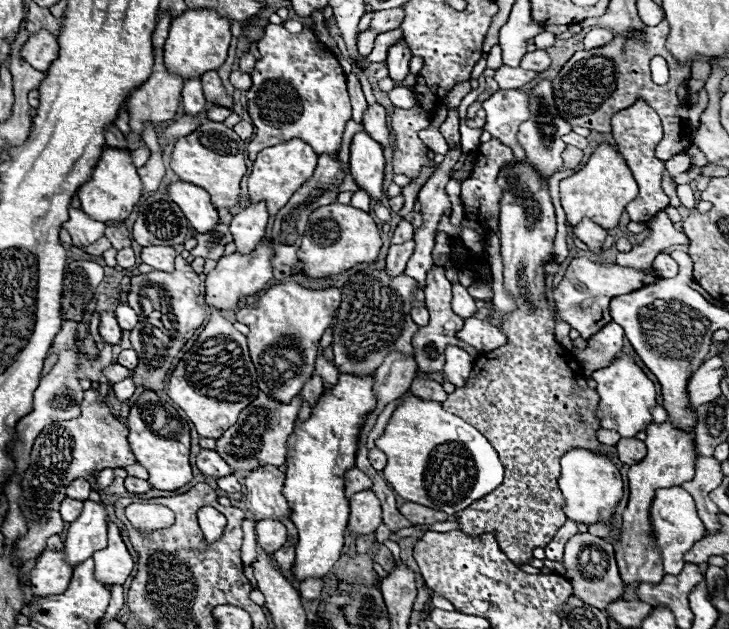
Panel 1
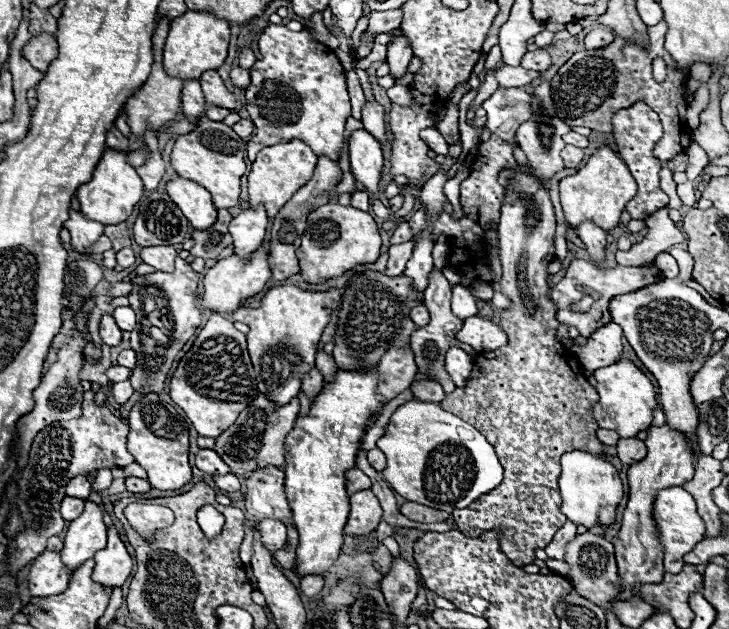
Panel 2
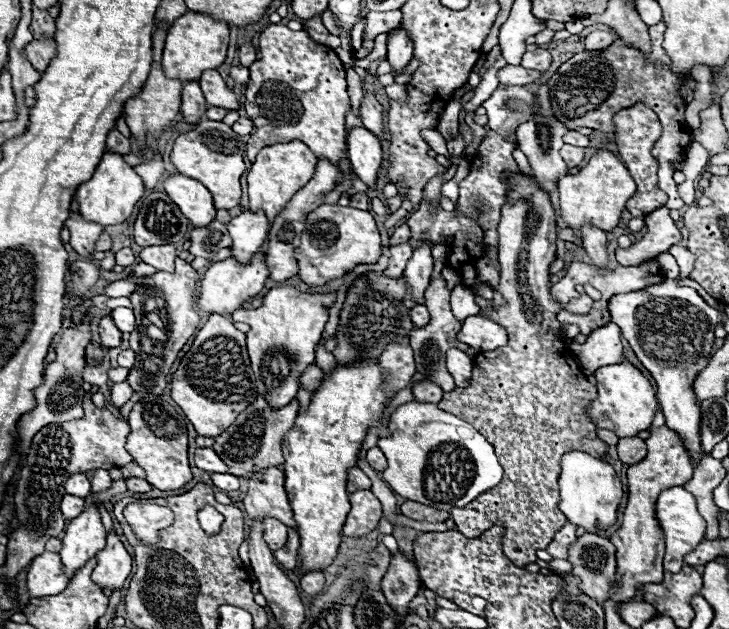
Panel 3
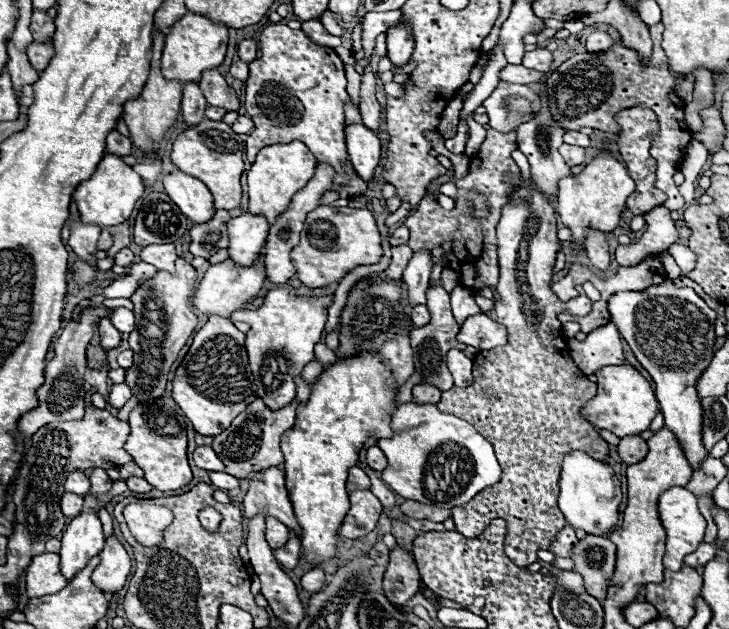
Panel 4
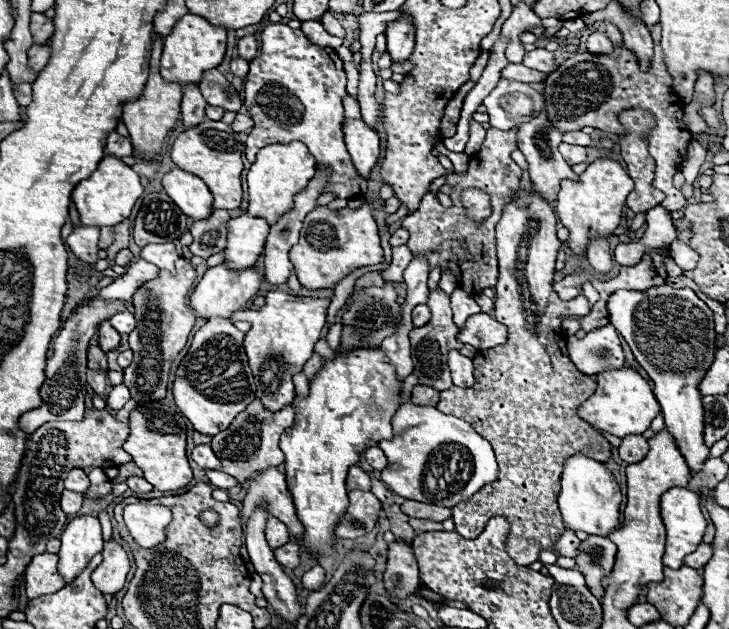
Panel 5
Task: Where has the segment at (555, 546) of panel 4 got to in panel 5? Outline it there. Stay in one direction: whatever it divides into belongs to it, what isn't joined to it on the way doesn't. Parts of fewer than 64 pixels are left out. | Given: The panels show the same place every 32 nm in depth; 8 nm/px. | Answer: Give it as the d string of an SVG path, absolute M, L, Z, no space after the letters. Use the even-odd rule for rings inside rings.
M564 530L564 534L562 534L560 540L556 542L558 554L560 554L560 556L568 556L568 558L574 558L574 556L576 556L578 546L580 546L580 540L578 540L576 534L570 532L570 530Z

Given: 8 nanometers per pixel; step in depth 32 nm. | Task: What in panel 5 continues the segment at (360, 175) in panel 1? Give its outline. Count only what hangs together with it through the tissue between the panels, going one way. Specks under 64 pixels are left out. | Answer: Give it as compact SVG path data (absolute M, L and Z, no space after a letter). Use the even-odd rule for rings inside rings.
M344 118L342 130L344 130L344 140L346 140L346 146L348 146L348 152L352 156L356 170L364 178L368 178L380 154L380 138L376 130L368 128L364 120L354 120L354 118Z

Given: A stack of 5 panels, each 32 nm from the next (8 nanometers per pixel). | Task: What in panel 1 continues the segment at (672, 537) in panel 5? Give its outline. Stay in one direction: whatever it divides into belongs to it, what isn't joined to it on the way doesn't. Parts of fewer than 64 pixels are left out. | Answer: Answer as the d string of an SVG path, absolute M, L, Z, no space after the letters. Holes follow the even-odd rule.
M680 486L660 488L654 496L650 516L652 516L652 526L654 526L658 546L662 550L664 572L666 574L678 574L684 568L684 560L682 560L684 552L688 552L688 548L692 548L692 544L696 544L696 540L700 540L700 536L706 534L706 528L696 514L694 500Z

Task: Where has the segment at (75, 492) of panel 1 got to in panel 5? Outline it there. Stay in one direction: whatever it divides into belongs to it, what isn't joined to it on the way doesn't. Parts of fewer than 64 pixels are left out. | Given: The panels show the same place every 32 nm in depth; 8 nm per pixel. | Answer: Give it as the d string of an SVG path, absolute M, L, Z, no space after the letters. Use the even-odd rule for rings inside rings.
M72 468L72 472L68 472L68 478L64 480L64 486L66 486L68 490L74 490L74 492L82 492L82 494L84 494L84 492L88 490L90 482L88 482L88 476L86 476L84 470Z

